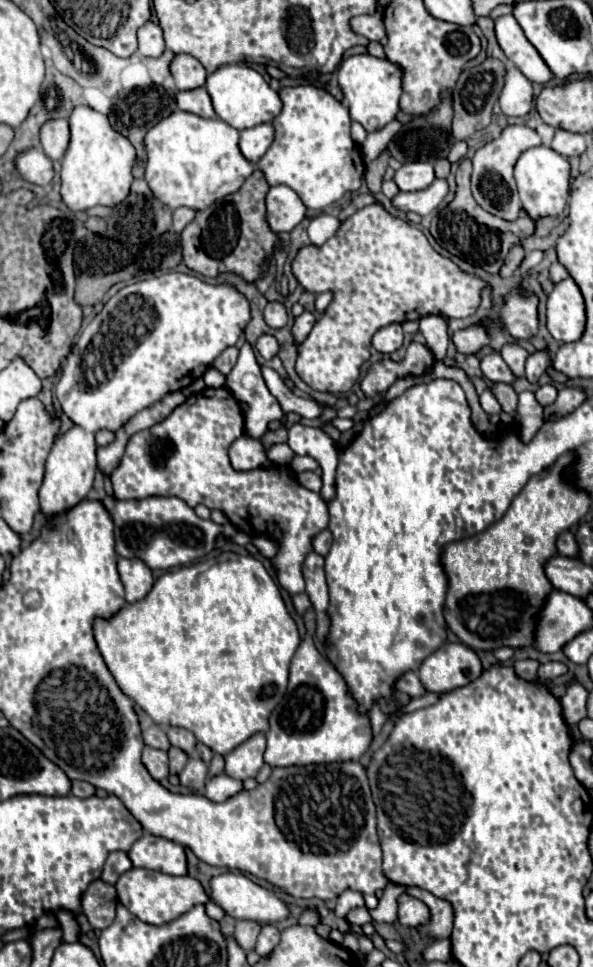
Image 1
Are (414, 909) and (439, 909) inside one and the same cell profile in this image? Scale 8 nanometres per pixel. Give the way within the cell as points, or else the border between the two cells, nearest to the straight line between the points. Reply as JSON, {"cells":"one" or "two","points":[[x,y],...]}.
{"cells":"two","points":[[405,893],[412,898],[425,902],[429,908],[430,921],[425,926],[417,929]]}

